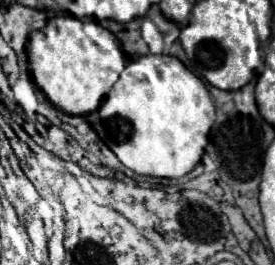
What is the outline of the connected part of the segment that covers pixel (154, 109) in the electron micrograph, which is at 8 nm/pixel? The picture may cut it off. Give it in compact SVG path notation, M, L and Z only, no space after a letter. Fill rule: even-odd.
M143 55L127 63L97 113L101 119L101 127L97 129L99 137L127 169L139 175L171 179L187 175L201 161L201 155L207 145L207 135L215 121L215 103L201 79L195 77L177 57Z

